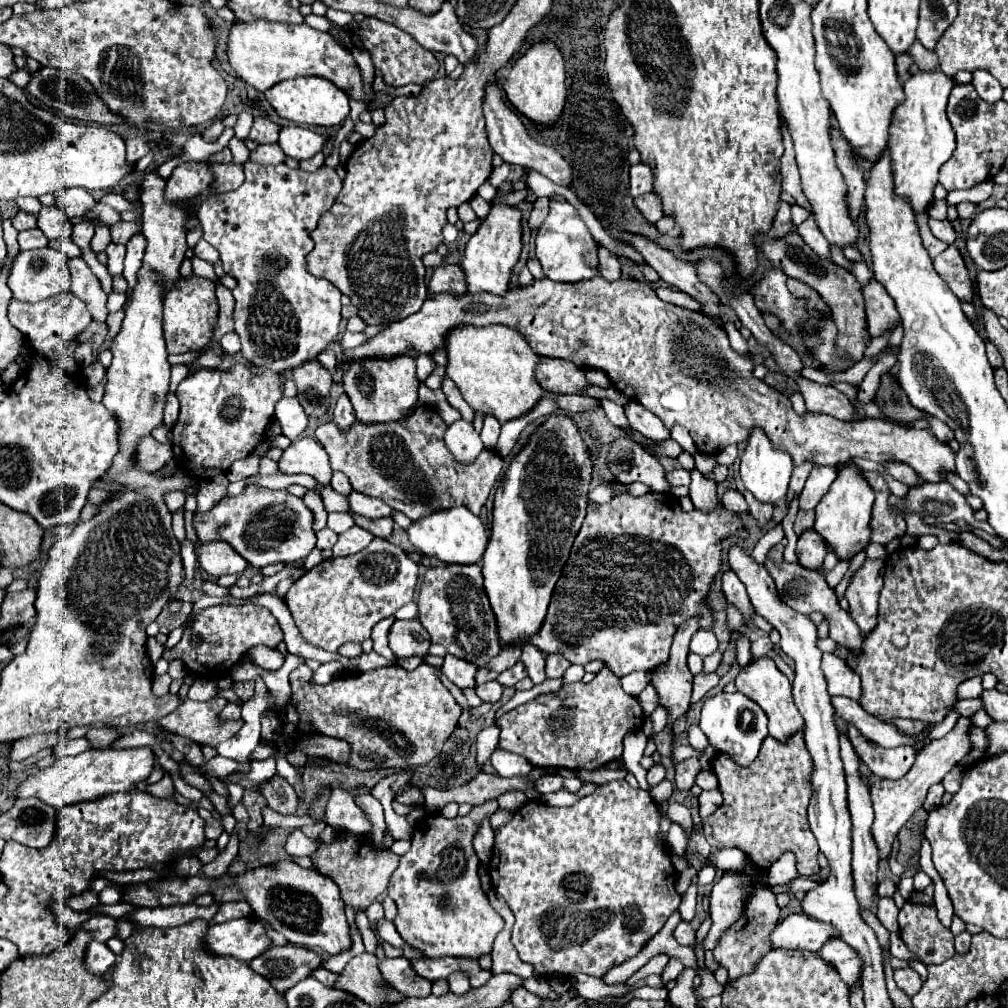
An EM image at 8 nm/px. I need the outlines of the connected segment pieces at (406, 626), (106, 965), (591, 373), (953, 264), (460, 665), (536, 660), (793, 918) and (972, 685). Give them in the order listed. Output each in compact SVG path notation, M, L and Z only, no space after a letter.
M395 619L395 623L389 629L389 647L395 653L395 657L415 657L415 655L427 655L429 649L429 639L425 639L423 643L419 643L411 631L421 633L423 637L427 637L423 625L419 623L419 619L411 619L411 621L401 621Z
M91 941L87 947L87 955L85 955L85 967L97 975L105 975L113 965L115 965L117 957L115 953L99 941Z
M593 368L586 369L585 376L592 385L596 385L601 388L607 388L611 386L611 383L606 374L599 369Z
M949 245L939 257L933 259L933 267L939 277L949 285L949 289L959 297L959 301L973 301L973 283L969 279L965 261L955 245Z
M445 655L445 663L441 667L441 671L459 687L475 687L473 685L473 673L477 671L477 667L469 661L463 661L459 657L453 657L453 655Z
M533 643L525 645L521 661L525 663L525 667L529 671L529 679L535 685L539 685L539 683L545 681L545 655L543 653L537 653L537 649L535 649Z
M787 915L773 931L773 947L805 949L817 953L827 941L839 937L841 935L833 925L813 921L805 915Z
M973 677L973 679L967 679L965 683L959 685L957 689L957 697L959 699L973 699L973 697L979 697L983 693L983 687L981 687L981 677Z

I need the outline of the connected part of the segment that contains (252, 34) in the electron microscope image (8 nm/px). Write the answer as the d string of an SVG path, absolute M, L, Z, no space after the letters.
M249 21L235 23L229 31L229 63L235 73L251 87L265 93L269 87L295 79L295 77L325 77L351 99L363 99L367 105L375 103L375 95L367 97L361 81L361 69L353 55L343 49L329 33L317 31L305 23L301 25L281 25L273 21Z

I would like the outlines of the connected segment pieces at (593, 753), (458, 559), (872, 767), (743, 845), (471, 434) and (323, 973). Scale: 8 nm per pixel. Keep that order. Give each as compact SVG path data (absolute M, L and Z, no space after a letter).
M601 669L599 675L591 683L571 683L563 685L557 693L539 695L535 701L529 701L525 705L515 707L509 713L503 713L499 719L495 719L495 725L499 727L499 749L517 753L525 757L533 767L543 769L599 769L613 759L617 759L623 753L623 737L631 731L637 731L643 727L643 709L639 701L631 695L627 695L621 689L619 677L609 673L609 669Z
M453 507L449 511L437 511L429 517L423 517L421 521L411 523L407 529L411 543L429 557L437 557L443 563L455 563L455 565L471 565L479 563L483 557L483 551L489 543L489 533L483 527L481 519L473 515L465 507Z
M847 725L849 741L853 743L859 759L869 767L869 771L881 779L899 779L909 771L909 765L915 761L915 751L909 745L899 745L883 749L875 743L865 741L865 737L853 727Z
M767 737L751 769L741 769L733 765L729 757L721 755L713 759L711 767L719 779L725 801L713 815L703 819L707 843L713 847L741 849L759 869L769 869L783 853L791 851L797 859L797 873L801 877L817 875L819 847L807 823L807 805L813 793L813 761L805 749L803 737L793 737L789 745L777 745L773 737Z
M459 419L459 421L451 423L447 427L443 439L445 439L447 449L463 463L473 461L473 457L477 457L477 453L481 453L481 449L485 449L485 445L481 443L479 433L465 419Z
M319 967L319 969L315 969L309 977L313 977L313 979L317 979L319 983L323 983L323 985L333 985L333 981L337 981L337 975L335 973L331 973L331 971L327 971L327 969L323 969L323 967Z

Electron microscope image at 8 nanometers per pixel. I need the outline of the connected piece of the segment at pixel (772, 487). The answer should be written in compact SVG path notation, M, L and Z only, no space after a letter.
M753 427L751 435L747 439L743 457L741 457L741 481L743 481L745 489L749 489L755 495L755 499L759 499L763 503L777 503L779 499L783 499L787 495L791 473L793 473L791 455L785 449L775 447L763 429Z

